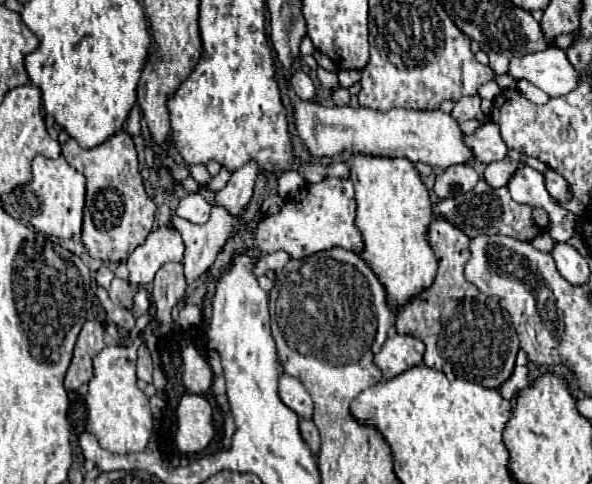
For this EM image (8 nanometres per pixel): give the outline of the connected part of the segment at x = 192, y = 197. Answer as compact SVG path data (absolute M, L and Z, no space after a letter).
M198 192L198 194L188 194L184 196L178 206L176 206L176 216L192 222L192 224L204 224L210 216L210 202Z

